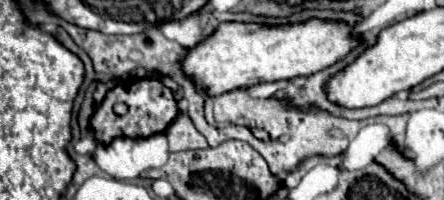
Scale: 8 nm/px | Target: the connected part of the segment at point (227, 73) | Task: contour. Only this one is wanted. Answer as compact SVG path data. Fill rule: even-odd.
M309 20L307 24L267 28L259 24L223 22L215 28L211 36L187 48L181 58L181 70L187 80L195 84L195 90L205 96L219 96L235 88L249 88L259 82L291 80L299 76L311 76L337 60L341 60L353 46L357 38L351 34L347 24Z

